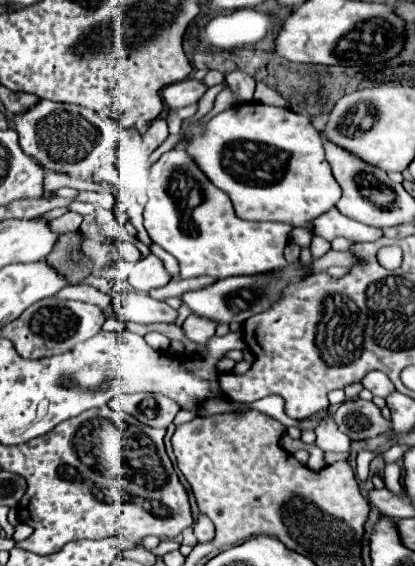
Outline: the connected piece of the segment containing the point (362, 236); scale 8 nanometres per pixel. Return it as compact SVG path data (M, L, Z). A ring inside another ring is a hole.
M336 206L324 212L322 216L312 220L312 228L316 236L332 242L334 238L348 238L352 242L374 242L382 238L380 228L372 228L366 224L360 224L348 216L344 216Z

